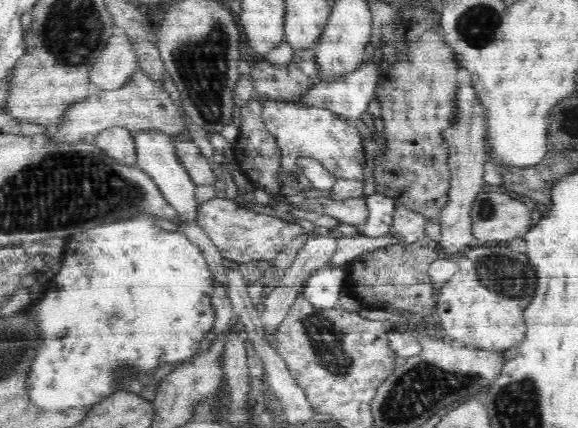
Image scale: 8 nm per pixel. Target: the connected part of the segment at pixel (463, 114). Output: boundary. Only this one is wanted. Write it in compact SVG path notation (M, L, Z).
M458 87L458 120L453 121L449 129L444 130L445 141L449 145L448 168L450 171L450 190L448 190L448 204L440 212L441 238L439 246L444 252L452 254L463 251L475 244L473 238L473 222L471 208L474 200L482 190L484 182L484 162L487 160L484 150L484 136L486 136L484 109L474 90L464 90Z

